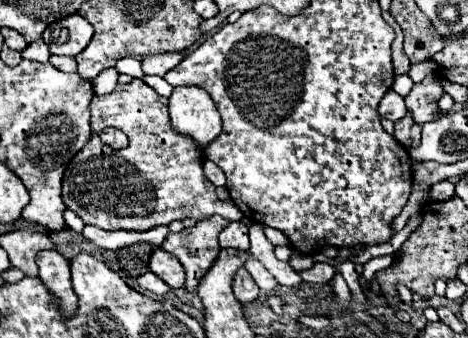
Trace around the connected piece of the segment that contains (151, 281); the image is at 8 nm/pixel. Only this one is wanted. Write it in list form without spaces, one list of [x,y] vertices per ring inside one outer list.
[[[151,271],[143,273],[141,277],[137,277],[137,281],[139,281],[139,285],[141,285],[143,289],[147,289],[147,291],[151,291],[151,293],[155,293],[155,295],[165,295],[165,293],[169,291],[169,287],[167,287],[155,273],[151,273]]]

